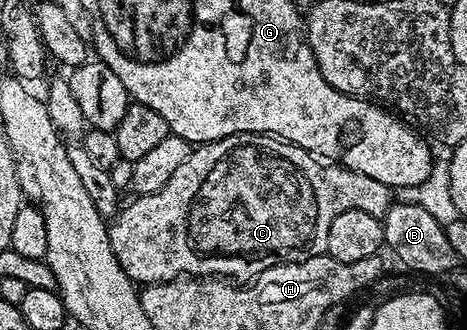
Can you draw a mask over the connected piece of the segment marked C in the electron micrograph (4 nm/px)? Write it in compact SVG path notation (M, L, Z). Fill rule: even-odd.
M240 132L222 140L211 140L208 144L196 145L183 162L183 166L179 166L179 170L171 174L171 178L158 192L133 198L129 208L122 207L117 215L112 217L108 225L109 241L119 266L127 273L130 280L141 286L163 284L167 280L178 278L224 278L230 282L249 282L254 279L256 273L264 272L272 264L294 264L312 256L322 255L325 252L327 230L331 222L339 218L339 214L347 210L363 210L363 214L381 218L384 217L385 211L389 209L390 204L394 203L394 200L394 193L388 186L375 178L367 178L367 174L359 174L350 168L343 168L337 162L326 162L314 156L312 152L303 150L294 144L288 144L287 141L272 134Z

